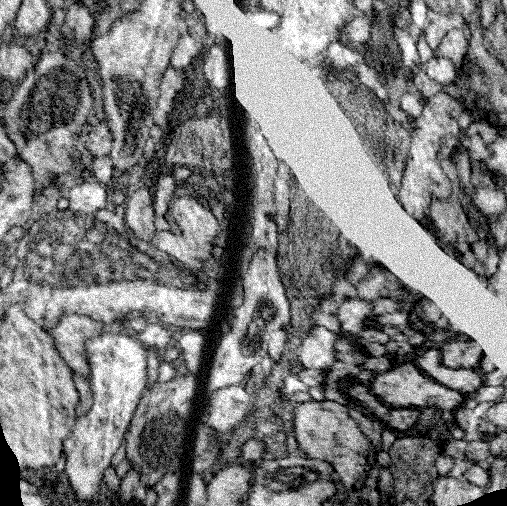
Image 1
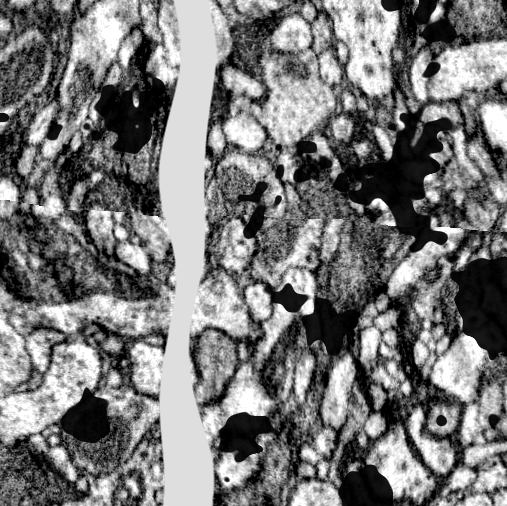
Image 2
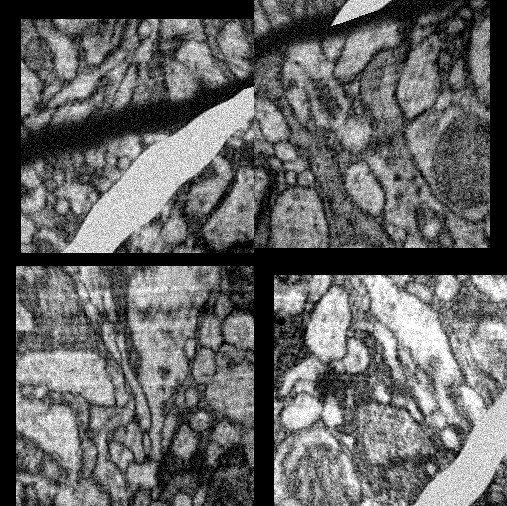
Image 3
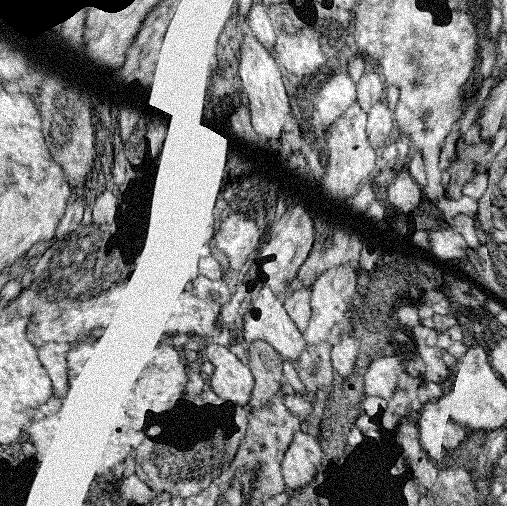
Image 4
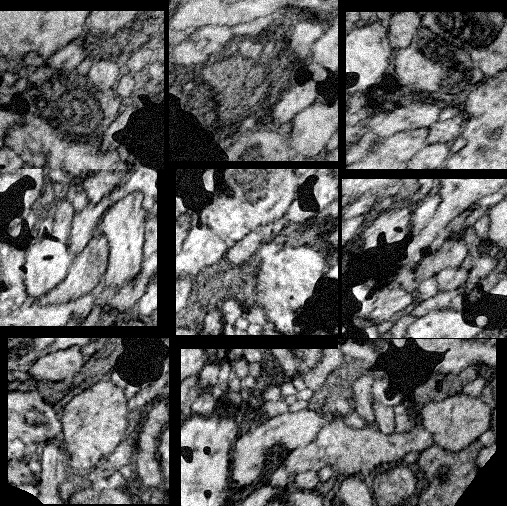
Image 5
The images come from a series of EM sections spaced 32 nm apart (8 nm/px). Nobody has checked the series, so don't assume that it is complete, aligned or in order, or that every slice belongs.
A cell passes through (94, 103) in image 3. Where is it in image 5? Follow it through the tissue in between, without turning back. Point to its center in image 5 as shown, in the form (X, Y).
(385, 414)

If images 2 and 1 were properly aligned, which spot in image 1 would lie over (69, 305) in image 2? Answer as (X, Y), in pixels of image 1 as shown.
(99, 288)

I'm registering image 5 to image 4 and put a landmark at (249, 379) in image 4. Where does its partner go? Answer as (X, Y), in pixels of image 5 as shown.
(61, 272)

